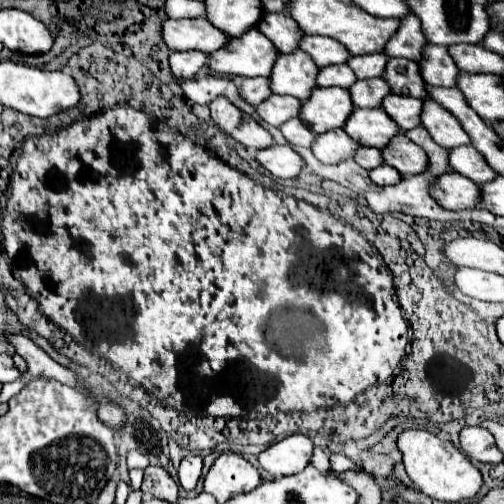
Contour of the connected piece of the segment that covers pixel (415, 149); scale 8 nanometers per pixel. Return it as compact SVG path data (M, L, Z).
M397 134L391 144L381 148L381 158L385 164L395 166L399 174L419 174L427 168L425 152L403 134Z

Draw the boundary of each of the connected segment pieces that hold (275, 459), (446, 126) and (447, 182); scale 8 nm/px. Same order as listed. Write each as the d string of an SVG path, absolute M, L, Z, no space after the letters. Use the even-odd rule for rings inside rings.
M291 434L257 454L257 460L263 470L279 478L299 474L299 470L305 470L305 466L311 460L311 454L313 442L305 434Z
M433 100L423 102L421 124L431 134L431 138L443 148L455 148L461 144L469 144L469 136L463 132L455 116L451 116L447 110L443 110Z
M457 172L441 174L431 182L431 198L445 210L469 210L479 206L479 186Z

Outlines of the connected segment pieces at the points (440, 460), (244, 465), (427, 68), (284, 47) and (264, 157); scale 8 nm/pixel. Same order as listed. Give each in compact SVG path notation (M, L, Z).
M403 430L397 438L397 448L403 454L403 464L413 480L415 488L425 492L427 496L443 502L459 502L459 500L469 500L473 498L481 484L481 472L477 466L459 450L455 448L449 440L441 440L437 434L427 432L427 430Z
M221 454L213 466L209 468L209 472L205 474L203 478L203 492L211 494L217 502L225 502L227 498L231 498L231 494L245 494L245 492L251 492L255 490L255 486L259 486L261 478L259 478L259 472L245 460L241 458L239 454Z
M427 42L423 46L421 60L417 64L419 64L419 72L421 72L421 78L425 80L425 84L449 86L449 88L455 86L459 68L455 66L455 62L449 56L445 46L435 46L435 44Z
M265 12L257 22L257 30L273 42L277 52L283 52L283 54L295 50L299 44L299 38L303 36L297 22L283 12L269 12L269 14Z
M271 146L257 150L255 158L277 178L297 178L305 170L303 158L291 146Z

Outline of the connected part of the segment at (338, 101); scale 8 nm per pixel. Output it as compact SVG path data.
M315 88L311 98L301 102L301 120L309 124L317 134L341 128L347 116L353 112L349 92L343 88Z

